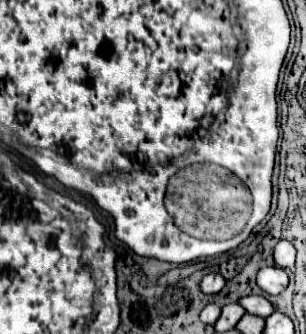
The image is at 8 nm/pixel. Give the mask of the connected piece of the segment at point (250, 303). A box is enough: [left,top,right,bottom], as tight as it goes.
[239,297,275,317]

